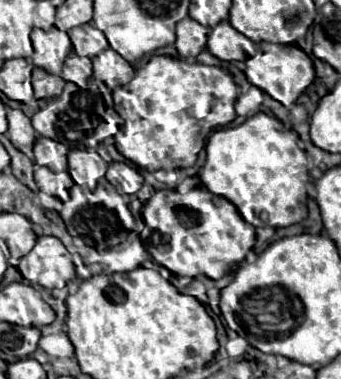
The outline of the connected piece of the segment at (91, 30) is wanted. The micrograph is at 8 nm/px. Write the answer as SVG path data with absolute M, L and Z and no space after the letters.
M81 24L69 30L69 38L73 44L73 51L79 56L97 56L109 48L109 42L101 30L93 24Z

